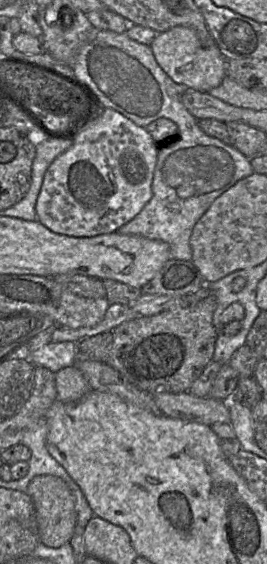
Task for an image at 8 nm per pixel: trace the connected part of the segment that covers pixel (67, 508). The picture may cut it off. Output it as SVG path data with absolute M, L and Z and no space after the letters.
M38 475L30 481L26 493L34 506L40 542L51 548L69 543L77 524L77 513L74 496L67 484L57 476Z

